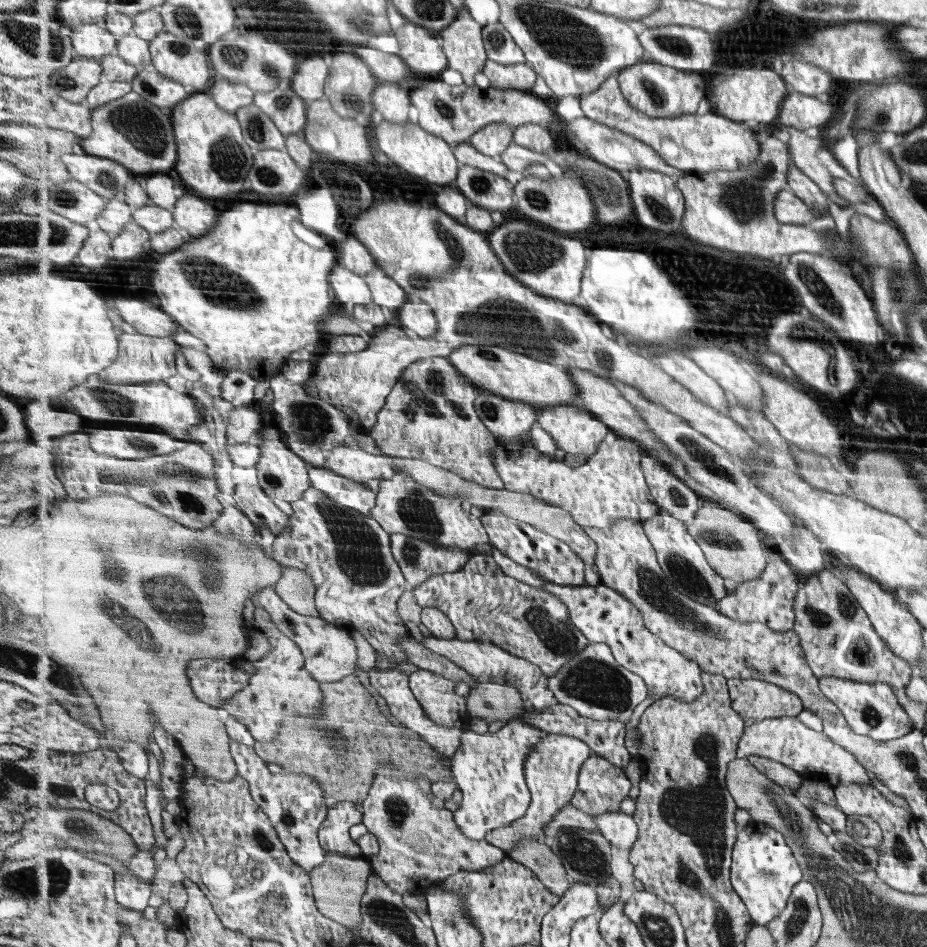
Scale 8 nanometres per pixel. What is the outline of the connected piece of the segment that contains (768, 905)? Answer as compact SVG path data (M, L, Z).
M752 821L737 833L731 862L731 886L746 903L757 925L774 921L790 901L795 885L803 880L803 867L785 835L765 823Z

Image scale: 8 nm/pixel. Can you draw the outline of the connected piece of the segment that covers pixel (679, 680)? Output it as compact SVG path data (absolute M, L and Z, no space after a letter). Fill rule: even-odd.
M545 582L545 591L555 594L570 609L571 622L583 631L590 643L605 643L611 647L614 656L627 670L642 676L650 690L650 696L659 700L693 703L707 692L703 682L703 670L698 662L685 658L679 650L670 647L660 636L653 634L646 625L642 612L610 586L563 586Z

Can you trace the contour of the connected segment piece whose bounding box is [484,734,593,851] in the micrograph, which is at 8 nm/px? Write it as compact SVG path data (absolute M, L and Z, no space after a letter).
M547 734L535 745L525 761L525 778L532 794L532 804L523 818L513 821L511 825L492 830L484 838L493 846L505 851L515 849L515 845L523 837L537 837L542 840L546 836L547 823L561 809L571 804L579 786L579 774L586 760L591 756L590 747L581 738L565 734Z

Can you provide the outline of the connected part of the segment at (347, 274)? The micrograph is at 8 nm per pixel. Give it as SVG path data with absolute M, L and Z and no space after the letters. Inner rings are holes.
M343 265L333 266L330 276L332 292L339 298L339 315L355 316L356 305L367 305L374 302L370 286L363 276L345 268Z

